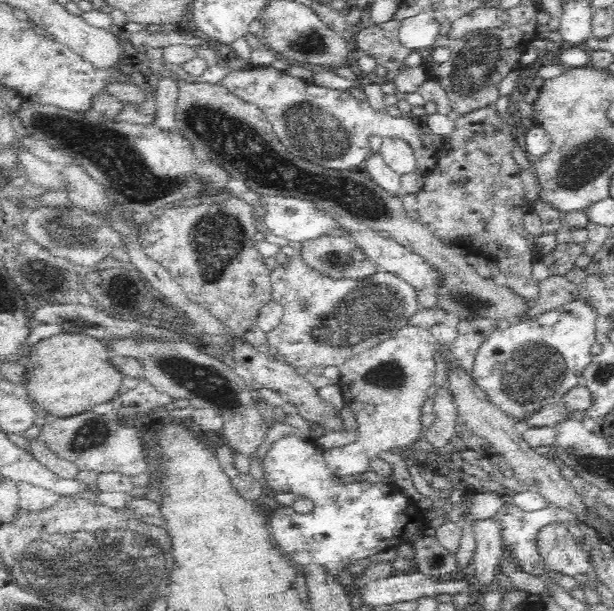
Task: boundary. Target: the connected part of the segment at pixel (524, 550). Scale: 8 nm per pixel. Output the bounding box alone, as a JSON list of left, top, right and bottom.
[494,503,560,576]

